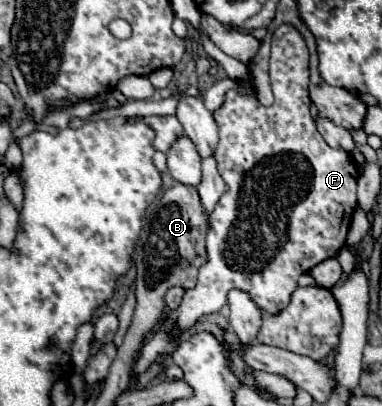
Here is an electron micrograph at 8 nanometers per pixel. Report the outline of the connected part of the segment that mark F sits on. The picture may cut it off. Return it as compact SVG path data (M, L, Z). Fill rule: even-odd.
M280 25L272 37L272 59L270 59L270 79L274 105L264 107L254 95L252 83L238 81L246 91L240 95L238 89L226 93L224 105L214 111L214 119L220 127L220 141L216 145L218 173L226 183L226 191L220 197L218 205L210 213L210 231L206 237L208 261L200 267L198 285L184 293L184 299L176 311L170 313L164 327L142 347L142 353L134 365L134 371L140 375L148 365L166 353L174 353L178 347L178 335L168 339L168 327L176 321L180 331L190 329L200 317L216 313L224 303L230 289L242 289L250 293L256 305L268 313L280 313L292 291L298 287L296 279L302 273L308 273L314 265L336 257L336 253L346 245L346 235L350 229L352 213L358 205L356 201L356 181L358 169L350 153L344 149L332 149L322 135L318 133L314 119L310 115L308 99L308 77L310 77L310 53L304 37L292 25Z

